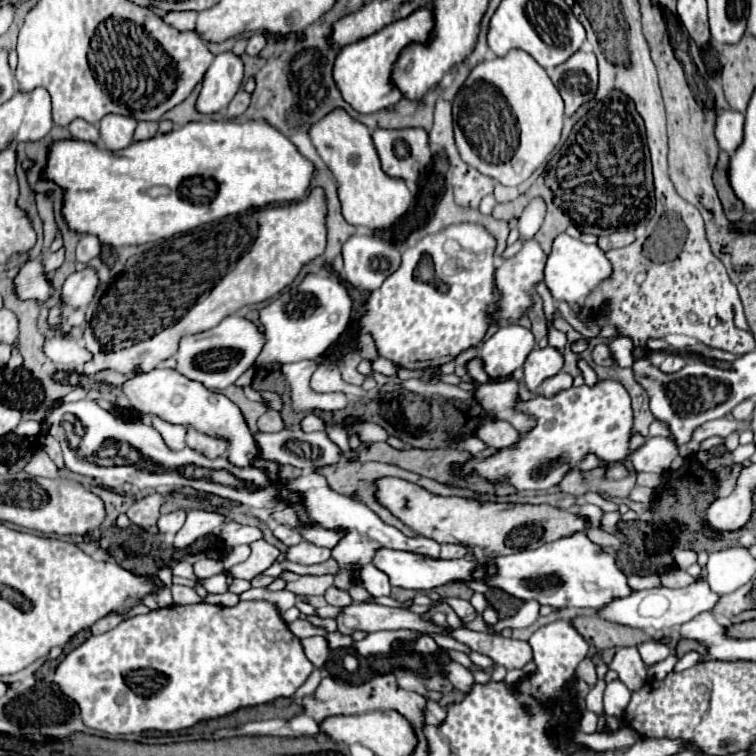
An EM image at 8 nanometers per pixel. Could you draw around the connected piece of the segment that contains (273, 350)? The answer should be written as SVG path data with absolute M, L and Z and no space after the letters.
M308 273L298 285L284 289L272 303L260 309L264 325L264 349L256 359L258 365L292 363L302 359L318 359L346 329L350 321L352 301L346 287L334 277Z

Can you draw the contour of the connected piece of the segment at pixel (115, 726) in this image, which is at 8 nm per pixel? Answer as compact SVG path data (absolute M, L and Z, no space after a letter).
M240 601L236 607L222 605L170 605L146 615L124 619L108 633L92 635L66 655L58 665L54 683L74 699L88 727L128 735L140 731L178 731L204 719L218 719L240 707L270 703L278 697L292 697L316 667L304 655L300 639L268 601Z

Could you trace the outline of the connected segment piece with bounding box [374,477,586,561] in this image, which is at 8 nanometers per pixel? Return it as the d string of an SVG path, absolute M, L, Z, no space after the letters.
M396 477L376 479L376 501L394 517L408 525L416 535L434 539L436 543L464 545L476 559L492 555L510 555L522 549L534 549L560 537L582 531L586 523L552 505L512 505L512 503L480 503L462 497L438 497L426 489Z

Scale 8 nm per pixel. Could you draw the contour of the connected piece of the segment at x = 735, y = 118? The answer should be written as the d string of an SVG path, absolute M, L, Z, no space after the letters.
M720 111L716 121L716 139L720 149L726 153L734 153L742 143L744 135L745 115L738 111Z

